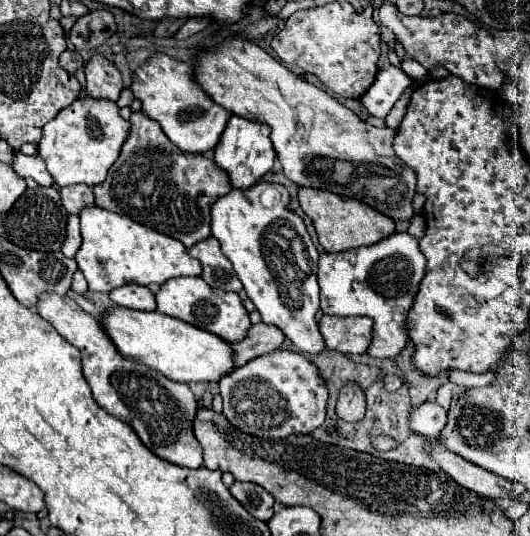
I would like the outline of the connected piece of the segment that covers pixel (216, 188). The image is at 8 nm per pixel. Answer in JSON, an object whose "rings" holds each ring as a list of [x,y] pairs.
{"rings":[[[142,110],[130,116],[130,136],[108,178],[94,186],[96,206],[128,216],[156,232],[180,240],[186,248],[210,236],[210,206],[232,190],[230,176],[214,160],[202,154],[188,154],[174,146],[160,124]]]}

